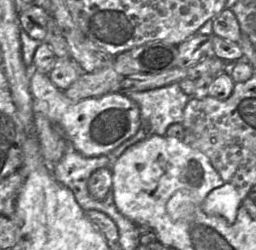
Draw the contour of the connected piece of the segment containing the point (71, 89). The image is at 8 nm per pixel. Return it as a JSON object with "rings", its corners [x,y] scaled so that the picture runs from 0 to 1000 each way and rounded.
{"rings":[[[441,228],[434,232],[438,252],[418,264],[359,288],[359,292],[320,292],[305,304],[297,324],[289,324],[254,364],[250,376],[277,400],[309,404],[359,388],[387,388],[430,368],[465,368],[465,344],[473,324],[488,304],[453,288],[441,268]]]}

